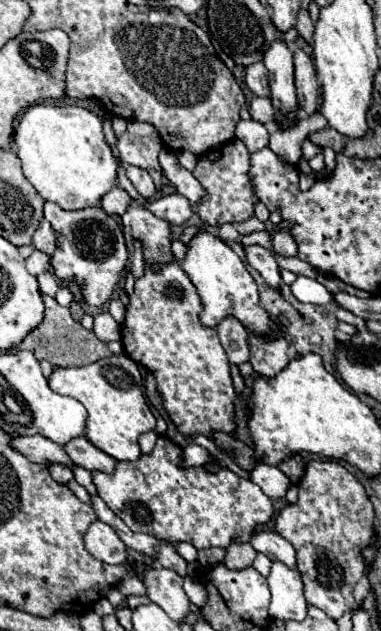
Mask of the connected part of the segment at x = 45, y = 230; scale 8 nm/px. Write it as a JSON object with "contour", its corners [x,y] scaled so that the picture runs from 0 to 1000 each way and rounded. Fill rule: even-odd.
{"contour":[[[121,347],[105,350],[105,360],[100,360],[94,369],[89,369],[84,388],[89,388],[94,395],[115,398],[121,404],[142,404],[142,395],[147,395],[147,366],[136,363],[136,357],[131,357]]]}

